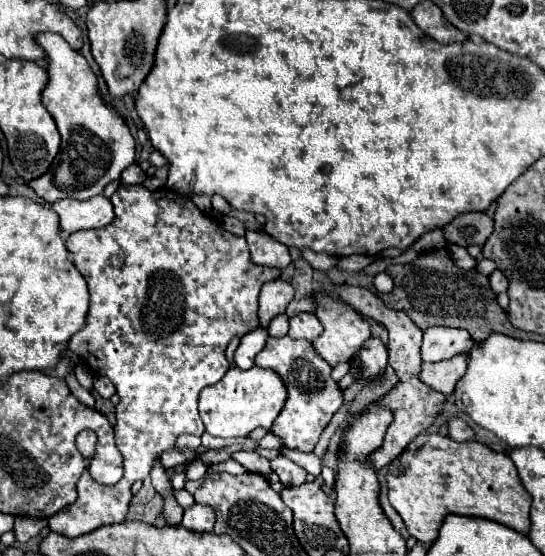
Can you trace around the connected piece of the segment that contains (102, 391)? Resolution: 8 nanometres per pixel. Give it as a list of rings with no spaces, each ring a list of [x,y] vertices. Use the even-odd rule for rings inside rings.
[[[98,376],[98,378],[94,380],[94,388],[96,388],[96,392],[98,392],[102,398],[110,398],[110,396],[116,392],[114,384],[112,384],[106,376]]]

